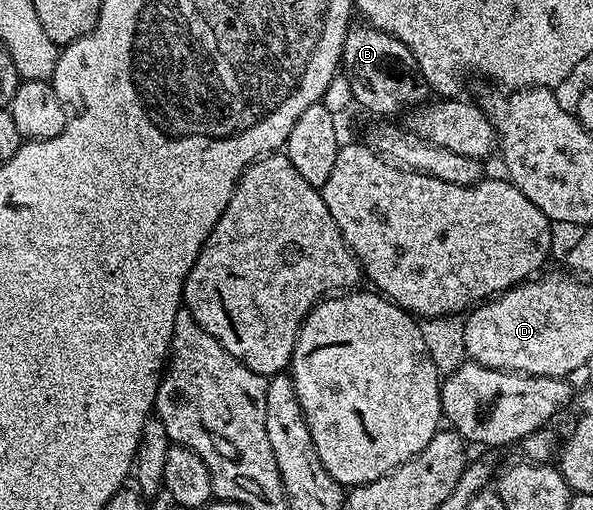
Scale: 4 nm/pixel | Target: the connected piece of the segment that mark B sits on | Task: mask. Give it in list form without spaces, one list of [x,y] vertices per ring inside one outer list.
[[[366,24],[352,25],[345,36],[341,70],[349,80],[354,105],[356,107],[359,105],[361,109],[368,110],[371,114],[401,113],[400,115],[402,115],[428,101],[429,87],[418,64],[415,63],[413,52],[409,52],[409,48],[405,44],[401,44],[401,40],[397,40],[391,34],[386,34],[383,30],[375,30]]]

